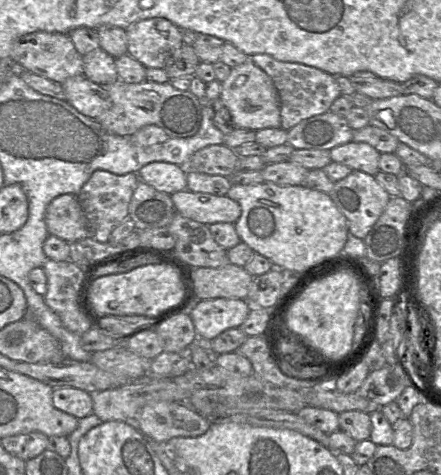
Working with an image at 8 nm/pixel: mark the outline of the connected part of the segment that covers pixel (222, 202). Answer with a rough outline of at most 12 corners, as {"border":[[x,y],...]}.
{"border":[[171,194],[178,214],[205,224],[235,224],[240,205],[228,196]]}

